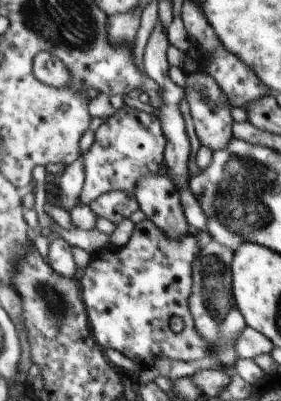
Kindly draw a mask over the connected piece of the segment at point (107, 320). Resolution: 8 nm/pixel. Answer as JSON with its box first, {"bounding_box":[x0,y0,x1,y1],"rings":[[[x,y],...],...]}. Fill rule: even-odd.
{"bounding_box":[78,219,208,367],"rings":[[[144,219],[135,225],[134,233],[124,247],[109,250],[104,248],[92,255],[78,284],[89,327],[98,345],[104,350],[112,348],[119,351],[143,367],[152,365],[158,357],[184,362],[208,357],[208,341],[204,341],[200,333],[194,329],[194,319],[188,307],[188,297],[192,289],[193,262],[197,259],[200,249],[196,237],[191,234],[174,241],[166,237],[150,219]],[[174,318],[184,322],[181,332],[171,330],[169,322]]]}

